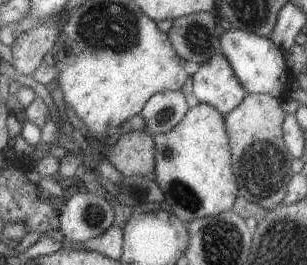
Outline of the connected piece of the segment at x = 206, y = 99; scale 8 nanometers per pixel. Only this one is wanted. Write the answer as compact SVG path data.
M217 51L192 74L191 94L199 103L210 104L225 115L245 98L247 92L239 84L225 55Z

